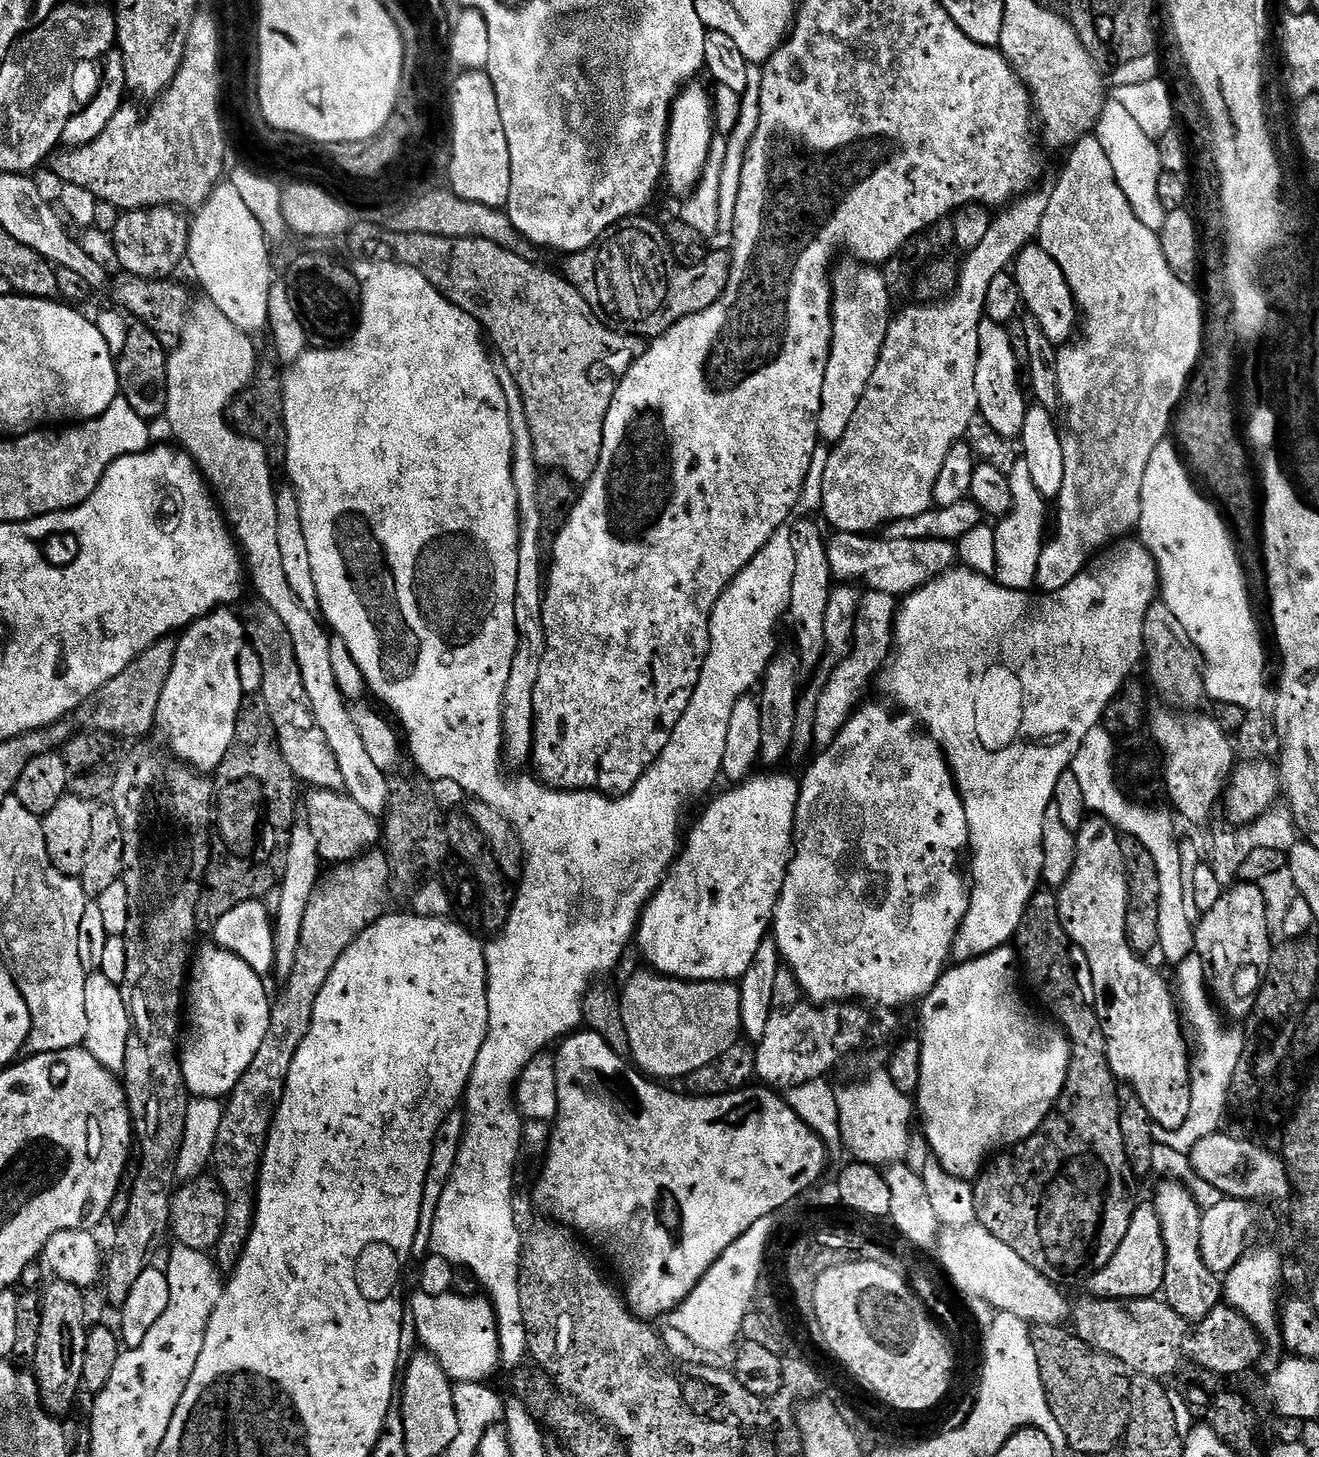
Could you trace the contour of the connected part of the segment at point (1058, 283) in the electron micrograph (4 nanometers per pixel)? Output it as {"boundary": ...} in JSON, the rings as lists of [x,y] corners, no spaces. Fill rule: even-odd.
{"boundary":[[[1039,243],[1027,244],[1014,261],[1014,275],[1023,303],[1032,311],[1034,319],[1044,330],[1043,339],[1050,340],[1056,346],[1063,346],[1073,339],[1078,332],[1078,321],[1082,313],[1077,305],[1068,279],[1064,277],[1064,269]]]}

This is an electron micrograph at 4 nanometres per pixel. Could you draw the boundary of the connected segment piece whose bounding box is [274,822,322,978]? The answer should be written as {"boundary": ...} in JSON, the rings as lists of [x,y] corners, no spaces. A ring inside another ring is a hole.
{"boundary":[[[297,823],[292,829],[286,859],[282,865],[284,885],[280,888],[280,905],[274,908],[274,931],[276,933],[274,972],[275,975],[280,975],[280,978],[286,978],[292,972],[294,960],[298,954],[298,944],[302,938],[302,924],[306,918],[306,910],[310,906],[313,896],[316,895],[317,887],[322,880],[320,864],[322,865],[322,853],[320,844],[316,841],[316,835],[312,833],[312,829],[307,823]]]}

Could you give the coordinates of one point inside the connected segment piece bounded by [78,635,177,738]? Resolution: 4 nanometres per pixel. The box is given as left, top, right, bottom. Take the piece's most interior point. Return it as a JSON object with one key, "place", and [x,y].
{"place":[127,706]}

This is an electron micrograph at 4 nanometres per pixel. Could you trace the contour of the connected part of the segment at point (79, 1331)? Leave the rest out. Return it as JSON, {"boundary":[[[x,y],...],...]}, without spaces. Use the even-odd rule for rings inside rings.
{"boundary":[[[53,1279],[48,1289],[43,1289],[40,1305],[42,1330],[34,1359],[34,1375],[40,1386],[40,1397],[45,1408],[53,1414],[68,1412],[76,1404],[76,1395],[84,1384],[84,1363],[88,1341],[88,1308],[84,1305],[85,1289],[70,1280]]]}

